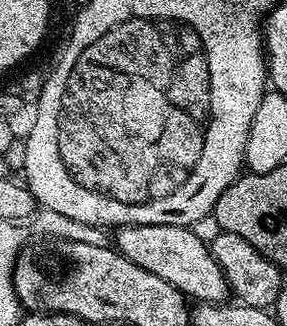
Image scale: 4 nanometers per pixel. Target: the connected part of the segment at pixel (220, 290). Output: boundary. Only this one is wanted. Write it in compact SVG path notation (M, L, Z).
M124 225L117 230L116 248L125 257L144 267L144 271L152 271L152 275L168 279L168 283L186 294L187 298L198 303L207 301L221 305L231 296L230 284L210 253L209 244L201 241L194 231L184 225Z

